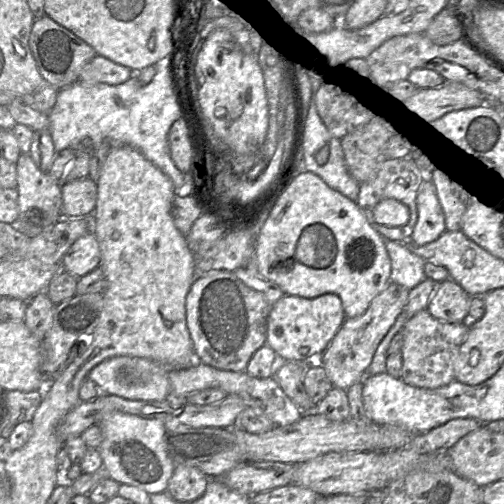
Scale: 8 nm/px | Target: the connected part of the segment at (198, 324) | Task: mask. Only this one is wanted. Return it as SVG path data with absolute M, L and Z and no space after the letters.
M211 270L207 272L204 276L196 277L186 296L185 308L187 328L193 342L195 353L198 356L199 361L205 365L225 371L244 372L246 370L249 360L254 355L254 353L266 344L267 318L270 312L271 304L261 292L247 286L235 275L234 272L225 270Z

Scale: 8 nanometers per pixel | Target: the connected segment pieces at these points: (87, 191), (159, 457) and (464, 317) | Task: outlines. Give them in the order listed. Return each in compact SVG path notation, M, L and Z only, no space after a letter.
M87 177L77 181L62 182L62 212L65 218L91 216L97 201L97 184Z
M111 412L97 423L102 431L102 442L97 448L107 477L119 484L136 486L150 494L166 492L174 469L166 445L166 429L158 419L146 419L123 412Z
M448 279L438 284L426 310L442 322L468 322L471 299L455 281Z

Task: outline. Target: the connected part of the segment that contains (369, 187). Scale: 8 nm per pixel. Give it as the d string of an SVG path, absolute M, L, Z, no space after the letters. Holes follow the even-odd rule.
M385 160L378 167L378 171L372 180L361 183L359 185L359 193L356 204L366 217L371 227L380 235L382 235L386 240L396 241L399 243L410 242L412 232L418 220L416 198L419 190L423 186L423 179L415 171L411 160ZM384 199L395 199L407 206L409 210L409 221L407 224L399 227L388 227L376 222L373 210L375 206Z

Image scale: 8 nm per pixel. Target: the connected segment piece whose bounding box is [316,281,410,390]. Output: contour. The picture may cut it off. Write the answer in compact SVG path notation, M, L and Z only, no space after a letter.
M390 281L388 286L372 300L363 314L345 319L316 362L324 367L334 387L347 390L353 384L363 381L379 343L396 318L404 311L409 292L410 289L407 287Z

